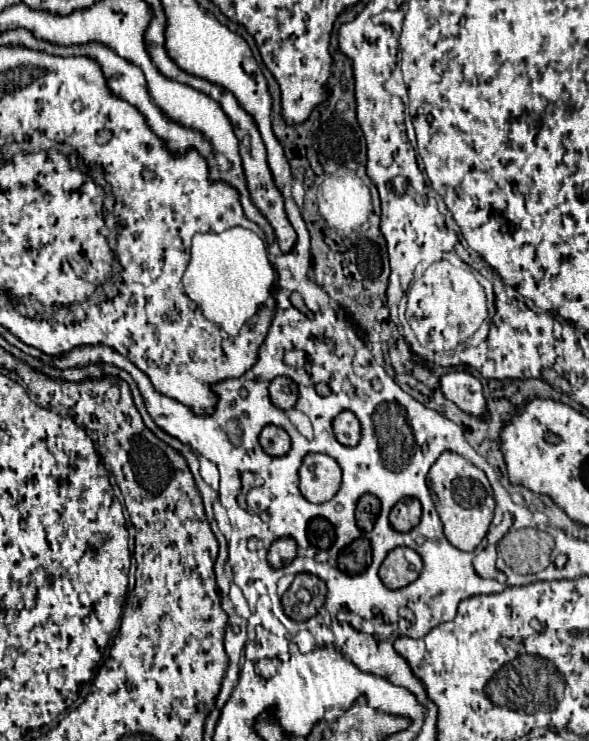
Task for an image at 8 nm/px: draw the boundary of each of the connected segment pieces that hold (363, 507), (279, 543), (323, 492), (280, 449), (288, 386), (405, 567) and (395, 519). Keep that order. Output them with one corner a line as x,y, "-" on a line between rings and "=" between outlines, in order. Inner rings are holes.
364,494
356,506
356,526
362,532
370,532
380,514
380,502
372,494
=
280,538
276,540
268,550
268,562
272,568
282,568
290,564
298,554
298,546
292,538
=
306,454
298,470
300,492
310,502
328,502
340,488
342,470
338,462
326,454
=
268,424
260,432
260,444
264,452
270,456
284,456
290,452
290,436
286,434
284,428
278,428
272,424
=
278,376
270,382
270,400
274,406
288,410
296,404
298,400
298,386
286,376
=
398,546
388,552
384,564
380,566
380,580
390,588
404,588
414,582
422,572
422,558
416,550
408,546
=
402,498
390,512
390,524
398,532
410,532
418,526
422,516
422,504
416,498

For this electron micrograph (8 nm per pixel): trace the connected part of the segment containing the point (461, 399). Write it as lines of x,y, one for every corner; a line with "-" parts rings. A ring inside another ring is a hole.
448,372
440,380
440,388
448,400
452,400
460,410
476,418
484,416
486,398
482,394
482,384
468,372

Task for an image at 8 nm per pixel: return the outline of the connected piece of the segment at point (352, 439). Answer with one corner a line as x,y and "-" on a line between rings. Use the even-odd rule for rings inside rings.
344,410
334,418
334,434
336,440
344,446
356,446
360,442
360,422
358,418

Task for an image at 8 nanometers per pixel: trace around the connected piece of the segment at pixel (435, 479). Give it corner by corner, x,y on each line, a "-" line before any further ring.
442,452
428,472
428,486
448,542
460,550
476,550
484,540
494,516
494,494
486,474
460,454

